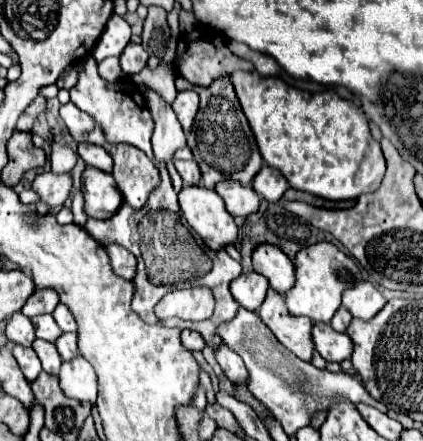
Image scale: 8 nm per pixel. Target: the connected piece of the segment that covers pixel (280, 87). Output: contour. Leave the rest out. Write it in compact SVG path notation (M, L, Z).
M235 71L231 73L231 83L255 135L261 157L269 167L279 169L293 189L307 191L329 201L349 201L379 189L386 171L385 157L379 143L371 137L365 113L353 101L339 97L334 90L309 93L287 85L279 77L261 77L257 71Z

